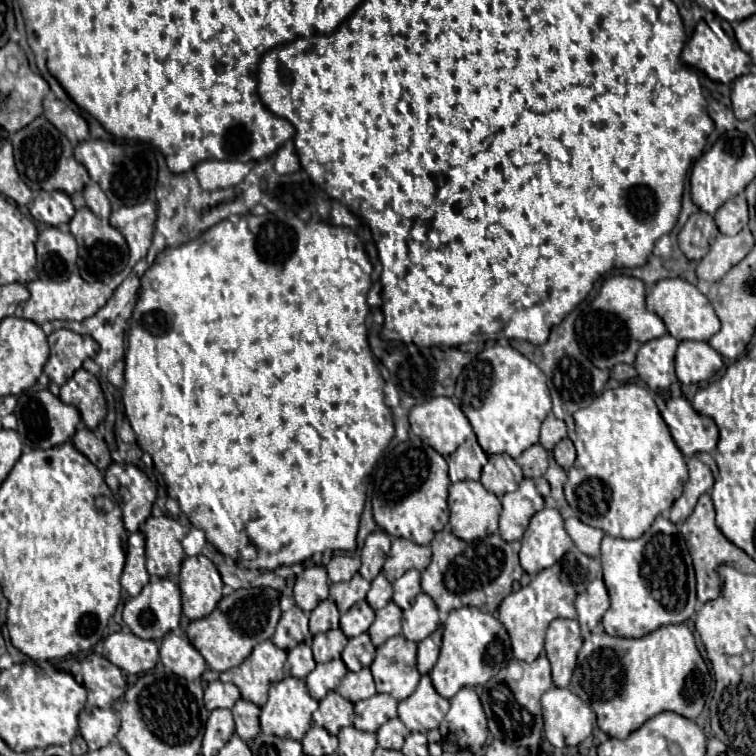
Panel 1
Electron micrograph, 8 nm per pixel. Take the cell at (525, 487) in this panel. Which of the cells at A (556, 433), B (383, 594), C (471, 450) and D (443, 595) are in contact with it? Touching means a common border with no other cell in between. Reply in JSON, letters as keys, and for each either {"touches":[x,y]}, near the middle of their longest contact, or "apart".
{"A":"apart","B":"apart","C":"apart","D":{"touches":[505,539]}}

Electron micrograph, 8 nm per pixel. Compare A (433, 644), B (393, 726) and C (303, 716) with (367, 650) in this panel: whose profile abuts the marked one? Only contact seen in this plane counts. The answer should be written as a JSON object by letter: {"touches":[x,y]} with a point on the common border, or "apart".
{"A":"apart","B":"apart","C":"apart"}

